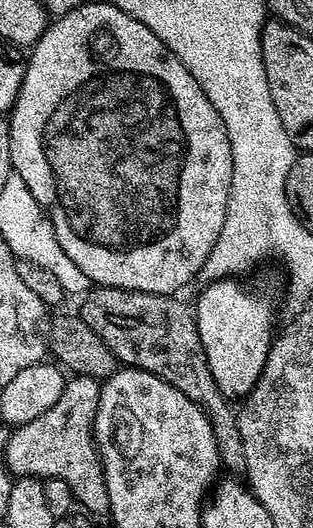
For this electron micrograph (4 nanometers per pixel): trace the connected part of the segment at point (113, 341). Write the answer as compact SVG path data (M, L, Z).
M95 285L81 299L80 317L104 344L110 346L123 367L135 366L138 370L152 372L152 376L160 376L160 380L172 384L172 388L180 388L184 396L195 402L212 424L223 467L231 475L245 475L244 440L240 440L238 410L230 407L233 406L231 399L225 398L220 388L216 388L212 368L208 368L204 356L204 344L200 344L195 311L191 307L189 310L180 299L172 294Z

